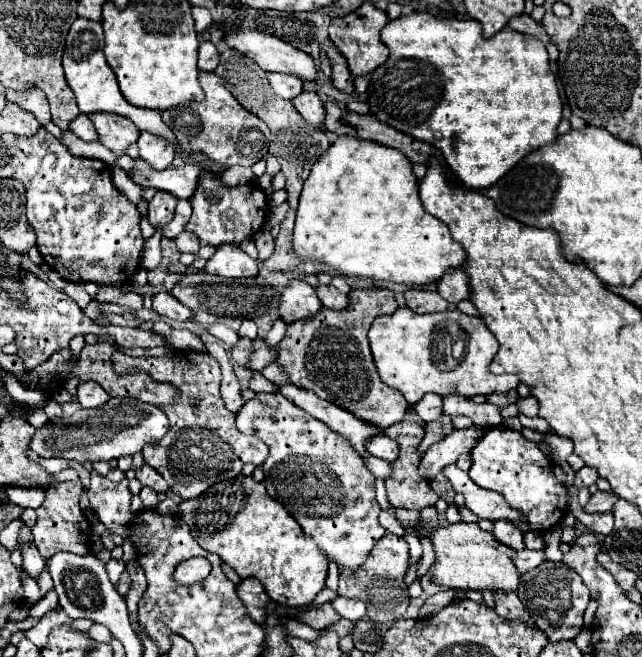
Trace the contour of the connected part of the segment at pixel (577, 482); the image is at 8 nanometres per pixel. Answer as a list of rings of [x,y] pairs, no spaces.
[[[583,466],[581,470],[575,472],[575,480],[573,480],[573,486],[579,490],[579,488],[589,488],[591,484],[595,484],[599,478],[597,470],[595,468],[589,468],[589,466]]]

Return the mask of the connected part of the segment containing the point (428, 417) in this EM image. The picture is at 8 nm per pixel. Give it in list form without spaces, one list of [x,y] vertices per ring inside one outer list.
[[[425,396],[413,408],[425,422],[433,422],[441,416],[441,400],[443,400],[441,396]]]

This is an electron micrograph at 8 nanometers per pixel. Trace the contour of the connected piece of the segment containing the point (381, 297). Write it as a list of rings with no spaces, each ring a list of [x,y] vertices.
[[[353,290],[345,312],[323,308],[309,320],[291,322],[285,338],[279,342],[277,362],[289,374],[291,384],[313,390],[319,398],[353,412],[361,420],[383,428],[393,426],[403,420],[409,404],[405,404],[401,392],[381,382],[367,340],[373,320],[381,314],[391,314],[393,310],[397,310],[397,302],[391,290]]]

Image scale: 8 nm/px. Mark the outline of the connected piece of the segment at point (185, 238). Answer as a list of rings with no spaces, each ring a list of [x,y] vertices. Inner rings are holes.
[[[181,232],[179,236],[177,236],[177,248],[181,250],[181,252],[193,252],[193,254],[197,254],[199,252],[199,242],[197,242],[197,236],[193,234],[193,232]]]

